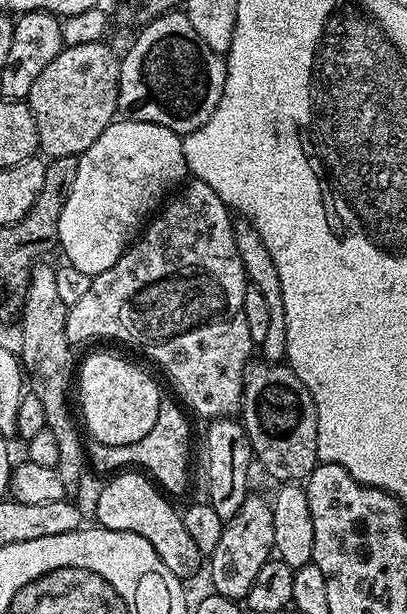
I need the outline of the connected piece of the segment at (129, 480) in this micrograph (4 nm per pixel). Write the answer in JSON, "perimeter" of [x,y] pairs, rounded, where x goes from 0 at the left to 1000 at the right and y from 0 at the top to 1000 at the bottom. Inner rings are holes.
{"perimeter":[[[302,765],[265,782],[273,783],[246,798],[233,814],[231,852],[268,863],[346,870],[346,876],[386,896],[386,909],[396,909],[396,915],[405,915],[405,922],[415,922],[442,945],[459,948],[467,938],[484,936],[489,923],[496,919],[501,923],[504,902],[484,896],[474,876],[464,876],[442,829],[430,829],[418,821],[423,816],[349,767]]]}

